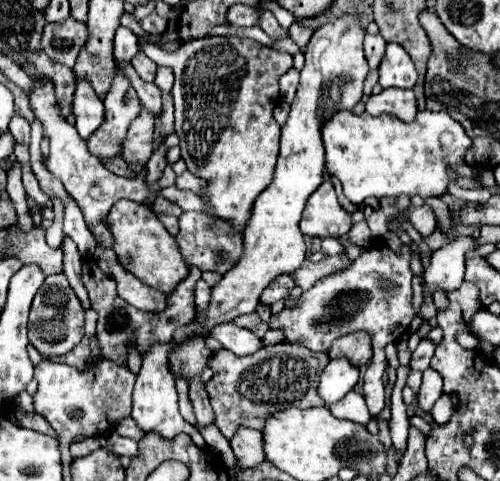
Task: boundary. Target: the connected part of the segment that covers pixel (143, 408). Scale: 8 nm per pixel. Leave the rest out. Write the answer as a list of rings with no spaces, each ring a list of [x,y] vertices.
[[[170,343],[164,345],[152,345],[152,349],[144,355],[142,359],[142,369],[138,373],[136,379],[136,387],[134,387],[134,399],[132,399],[132,419],[136,421],[136,425],[144,431],[144,433],[158,433],[164,439],[172,439],[180,433],[186,433],[194,439],[196,445],[200,445],[202,449],[206,447],[202,435],[198,433],[198,429],[190,423],[186,423],[178,411],[178,393],[176,393],[176,385],[174,385],[174,375],[168,369],[168,353],[170,353]]]

